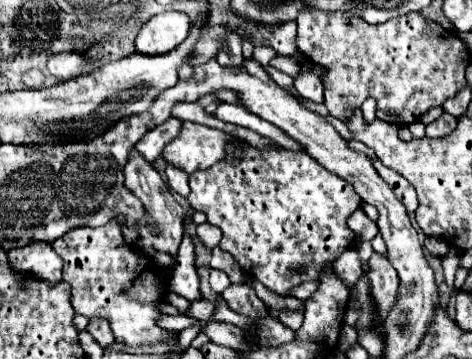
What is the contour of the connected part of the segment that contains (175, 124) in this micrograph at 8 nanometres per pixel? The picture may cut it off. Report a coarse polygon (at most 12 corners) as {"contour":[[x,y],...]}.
{"contour":[[179,118],[153,128],[135,148],[155,162],[181,130]]}

